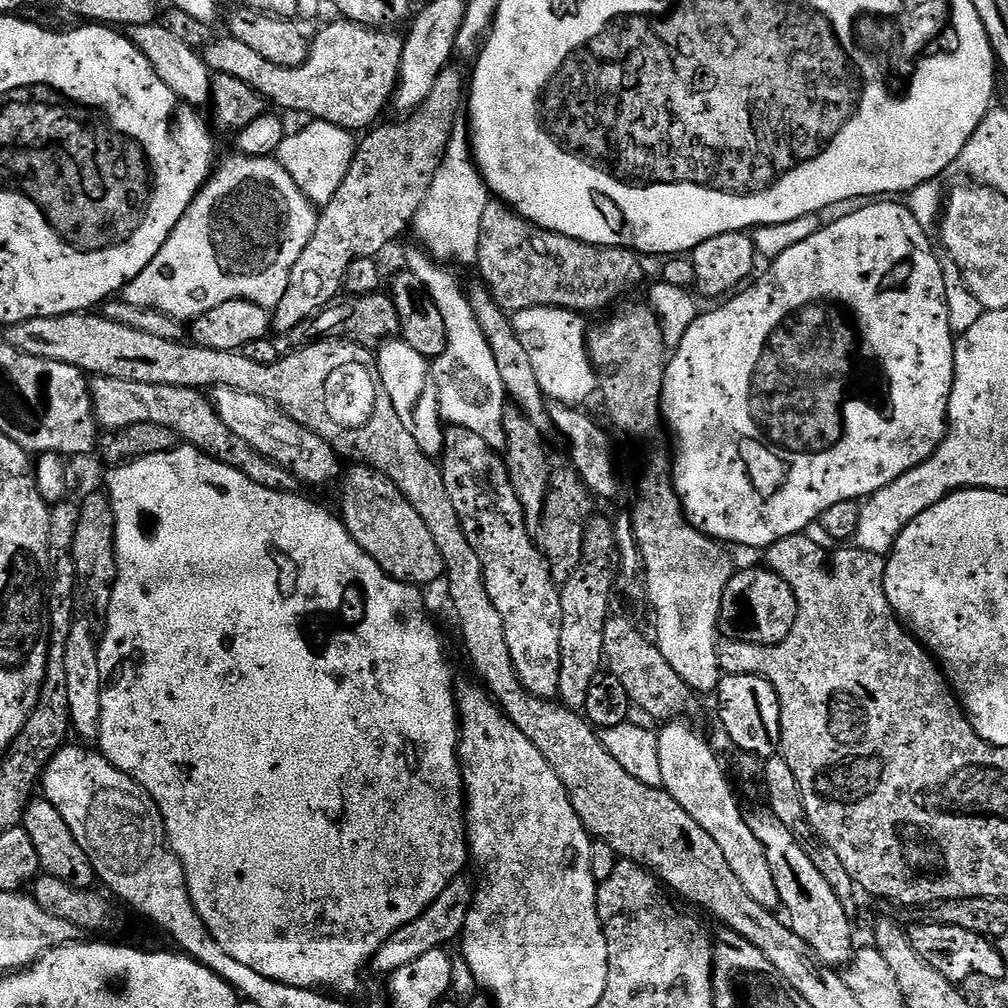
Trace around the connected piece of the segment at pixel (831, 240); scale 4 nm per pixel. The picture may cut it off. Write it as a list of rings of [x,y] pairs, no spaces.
[[[884,198],[879,202],[865,203],[868,204],[865,208],[860,208],[857,212],[848,212],[845,216],[838,217],[833,224],[825,223],[818,230],[818,234],[814,234],[814,238],[806,238],[806,242],[798,242],[798,246],[790,246],[790,250],[786,250],[786,254],[782,254],[777,260],[773,260],[767,265],[768,269],[760,277],[757,278],[756,276],[743,290],[737,291],[731,298],[725,299],[723,301],[725,304],[721,308],[712,308],[709,312],[701,311],[697,315],[695,322],[690,326],[690,330],[686,330],[686,338],[682,338],[682,342],[671,353],[664,370],[660,414],[663,427],[668,427],[668,432],[672,435],[672,444],[670,443],[671,451],[674,453],[672,485],[676,487],[680,505],[684,507],[684,516],[698,531],[709,536],[711,540],[718,540],[725,546],[741,544],[744,548],[766,550],[774,542],[778,542],[782,538],[807,533],[808,528],[819,521],[820,515],[826,510],[830,510],[830,506],[835,506],[837,502],[846,502],[847,500],[863,501],[878,490],[882,490],[890,482],[897,480],[902,474],[909,472],[914,466],[926,462],[934,455],[944,437],[947,436],[948,403],[954,386],[954,350],[956,349],[956,341],[953,332],[950,330],[950,318],[946,310],[946,282],[942,282],[940,256],[937,253],[932,253],[932,244],[928,241],[929,233],[918,222],[918,218],[914,218],[912,211],[903,203],[895,204],[892,200],[895,199]]]

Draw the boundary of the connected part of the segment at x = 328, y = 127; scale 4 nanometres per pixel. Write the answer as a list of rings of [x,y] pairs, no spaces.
[[[325,120],[308,122],[301,132],[285,135],[280,149],[274,154],[275,159],[290,174],[296,185],[304,191],[306,198],[313,205],[323,206],[338,194],[338,186],[342,186],[342,178],[352,165],[352,156],[356,152],[357,141],[352,140],[353,133],[347,128],[339,128]]]

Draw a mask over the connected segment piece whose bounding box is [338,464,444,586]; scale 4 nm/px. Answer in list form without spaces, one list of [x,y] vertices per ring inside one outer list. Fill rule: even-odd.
[[[352,464],[349,469],[339,481],[338,515],[354,542],[358,542],[360,549],[370,554],[370,558],[382,566],[384,573],[395,580],[413,586],[439,581],[444,575],[444,559],[438,546],[434,546],[434,534],[426,530],[426,522],[422,522],[418,510],[406,502],[398,486],[394,486],[386,474],[367,468],[365,464]]]

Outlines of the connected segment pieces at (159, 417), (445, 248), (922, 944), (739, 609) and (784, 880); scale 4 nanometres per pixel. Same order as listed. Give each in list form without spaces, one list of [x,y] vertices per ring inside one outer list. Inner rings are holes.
[[[97,376],[91,381],[92,408],[96,411],[96,422],[101,429],[111,430],[138,426],[138,422],[154,422],[154,426],[166,426],[185,445],[205,452],[218,462],[246,474],[250,482],[266,486],[266,490],[296,492],[298,481],[281,464],[266,459],[258,450],[242,442],[218,418],[211,399],[203,391],[182,386],[150,386],[150,382],[126,382],[122,378]]]
[[[458,122],[450,134],[442,166],[438,166],[438,174],[434,174],[434,182],[430,182],[430,190],[426,190],[426,198],[422,206],[418,206],[418,214],[412,220],[414,233],[420,239],[419,247],[437,262],[453,260],[456,264],[475,265],[478,230],[489,199],[488,186],[476,167],[469,125]]]
[[[917,923],[916,929],[908,932],[914,950],[951,984],[963,985],[963,980],[971,976],[981,976],[981,981],[991,982],[1005,979],[1006,966],[1002,962],[999,947],[986,936],[970,934],[959,926],[942,926],[941,924]]]
[[[767,566],[744,568],[730,578],[726,594],[722,594],[719,635],[738,644],[781,644],[794,630],[798,618],[798,602],[794,590],[777,572]]]
[[[760,806],[757,812],[749,811],[746,819],[750,830],[754,830],[754,838],[758,838],[766,850],[766,862],[770,862],[770,874],[774,874],[774,886],[778,886],[780,902],[783,911],[788,911],[787,919],[794,934],[798,934],[798,938],[802,938],[802,942],[806,942],[824,964],[843,969],[852,960],[854,943],[852,924],[848,921],[851,920],[850,914],[842,902],[838,902],[838,894],[830,890],[830,882],[826,882],[818,866],[810,862],[803,843],[799,839],[796,841],[797,833],[778,822],[767,806]]]

